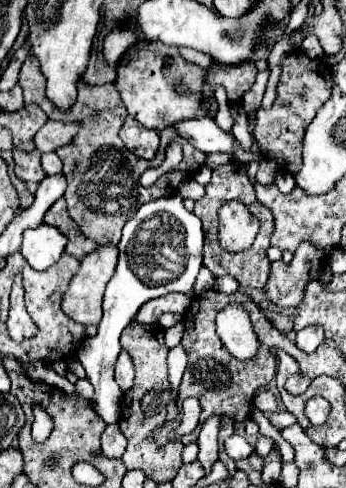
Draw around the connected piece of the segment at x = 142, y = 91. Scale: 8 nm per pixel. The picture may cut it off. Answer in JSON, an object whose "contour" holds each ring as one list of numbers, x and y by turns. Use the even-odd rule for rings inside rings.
{"contour":[[138,41,134,43,124,57,118,63,116,69,116,89,120,89,120,97,136,121,140,121,148,129,162,131,168,125,174,125,182,119,194,119,206,109,206,101,202,95,202,83,204,83,204,69,198,65,186,63,176,47,164,45,164,43,150,43,150,41],[176,85,188,85,192,93,178,95]]}

